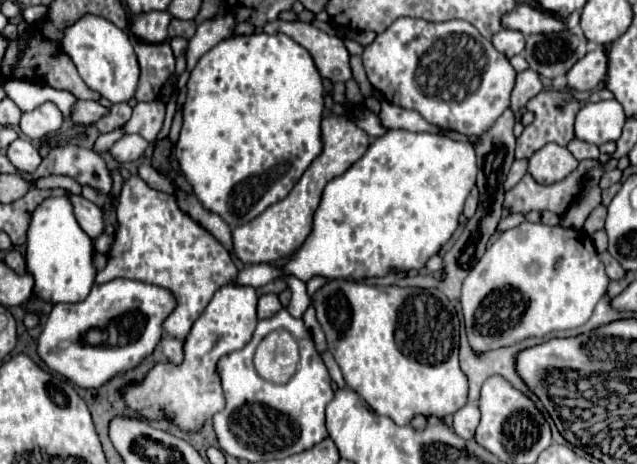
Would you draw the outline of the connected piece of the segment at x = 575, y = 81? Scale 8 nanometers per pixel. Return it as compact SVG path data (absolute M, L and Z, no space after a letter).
M599 46L587 52L569 72L567 86L575 90L593 90L607 78L607 46Z

